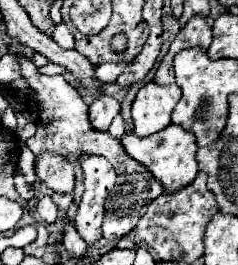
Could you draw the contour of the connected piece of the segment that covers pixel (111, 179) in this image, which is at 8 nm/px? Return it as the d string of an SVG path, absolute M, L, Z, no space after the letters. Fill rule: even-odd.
M80 155L78 163L84 173L84 195L78 205L78 213L74 217L74 227L88 245L94 245L102 237L100 225L102 225L102 217L104 217L104 201L116 183L116 173L112 171L112 165L104 157L98 157L98 155Z

